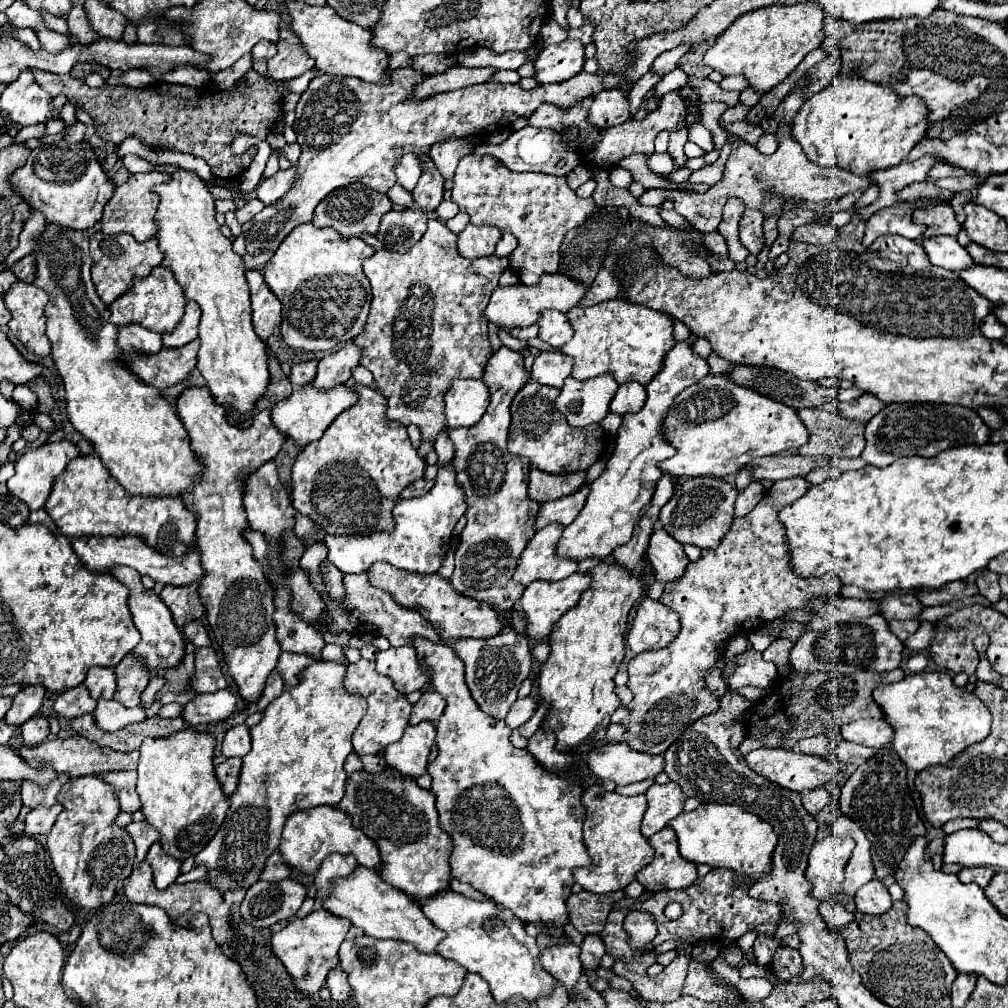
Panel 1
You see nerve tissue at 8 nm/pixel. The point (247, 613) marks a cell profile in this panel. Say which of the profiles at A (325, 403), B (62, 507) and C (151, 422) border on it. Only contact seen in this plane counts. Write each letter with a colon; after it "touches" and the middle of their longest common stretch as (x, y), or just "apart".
A: touches (276, 426)
B: touches (196, 519)
C: touches (192, 450)

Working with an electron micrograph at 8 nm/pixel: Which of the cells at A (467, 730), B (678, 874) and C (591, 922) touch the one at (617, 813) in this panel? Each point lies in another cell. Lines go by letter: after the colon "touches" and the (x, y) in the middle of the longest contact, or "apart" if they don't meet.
A: touches (583, 840)
B: touches (649, 862)
C: touches (602, 893)

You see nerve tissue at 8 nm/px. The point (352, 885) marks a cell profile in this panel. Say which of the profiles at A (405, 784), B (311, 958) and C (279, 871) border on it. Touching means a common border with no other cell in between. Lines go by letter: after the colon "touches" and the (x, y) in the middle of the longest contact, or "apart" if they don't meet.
A: touches (396, 887)
B: touches (338, 916)
C: apart

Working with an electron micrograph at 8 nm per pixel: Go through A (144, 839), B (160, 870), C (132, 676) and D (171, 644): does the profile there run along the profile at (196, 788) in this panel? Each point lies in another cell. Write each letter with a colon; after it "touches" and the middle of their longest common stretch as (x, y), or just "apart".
A: touches (153, 828)
B: touches (168, 853)
C: apart
D: apart

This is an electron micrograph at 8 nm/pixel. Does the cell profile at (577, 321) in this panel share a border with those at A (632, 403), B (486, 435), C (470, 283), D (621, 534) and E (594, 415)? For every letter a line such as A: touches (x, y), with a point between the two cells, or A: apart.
A: touches (633, 380)
B: apart
C: apart
D: touches (661, 363)
E: touches (596, 376)

